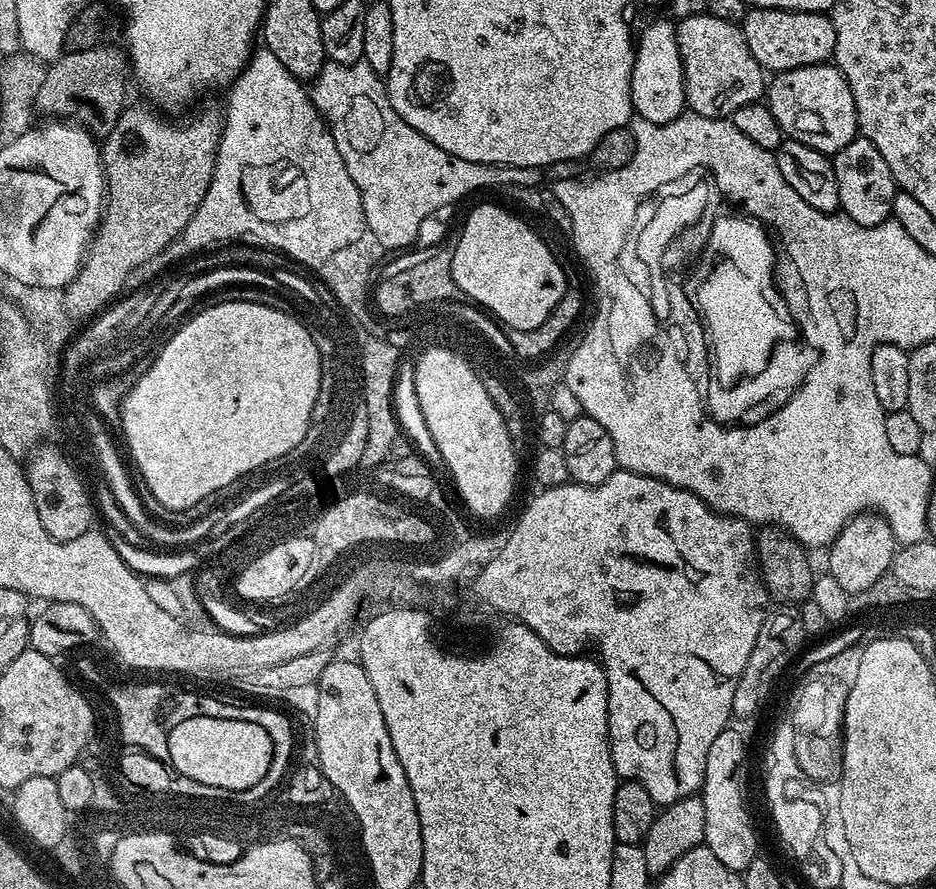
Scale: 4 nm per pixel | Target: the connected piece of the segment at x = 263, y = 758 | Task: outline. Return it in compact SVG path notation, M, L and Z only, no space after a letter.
M252 721L247 724L228 724L227 722L180 722L180 729L175 733L168 735L171 739L172 755L176 756L176 761L180 763L180 771L186 772L188 777L195 780L208 780L208 784L213 786L222 786L224 788L245 788L252 785L252 780L260 780L260 772L264 772L264 768L268 768L268 736L264 736L264 732L260 732L260 726L252 727Z

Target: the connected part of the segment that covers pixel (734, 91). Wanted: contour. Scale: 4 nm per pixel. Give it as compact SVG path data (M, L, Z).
M714 15L683 17L676 27L683 58L687 109L703 117L727 119L734 110L757 103L766 92L766 74L746 45L743 29Z

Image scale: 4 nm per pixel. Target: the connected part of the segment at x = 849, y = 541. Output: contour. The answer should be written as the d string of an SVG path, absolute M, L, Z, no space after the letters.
M857 514L828 545L826 549L826 555L828 555L826 572L827 575L833 576L842 585L842 590L846 590L849 594L868 591L875 584L880 584L883 581L883 576L887 577L891 573L892 560L897 551L896 535L890 530L890 526L884 521L883 516L879 514Z

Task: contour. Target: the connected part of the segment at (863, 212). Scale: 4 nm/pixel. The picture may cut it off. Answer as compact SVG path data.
M857 135L842 150L831 157L834 166L834 178L838 182L839 211L850 217L860 226L876 226L892 214L892 199L897 194L896 180L892 177L890 166L886 166L886 158L878 154L878 146L866 137Z

